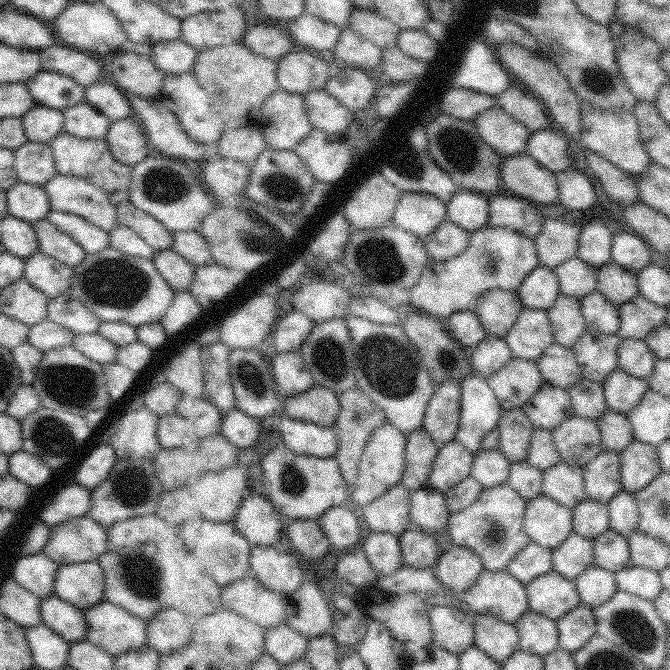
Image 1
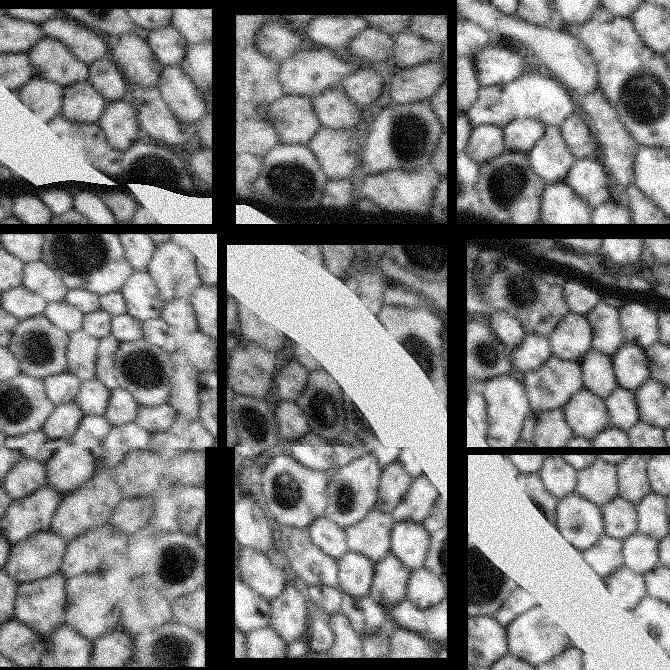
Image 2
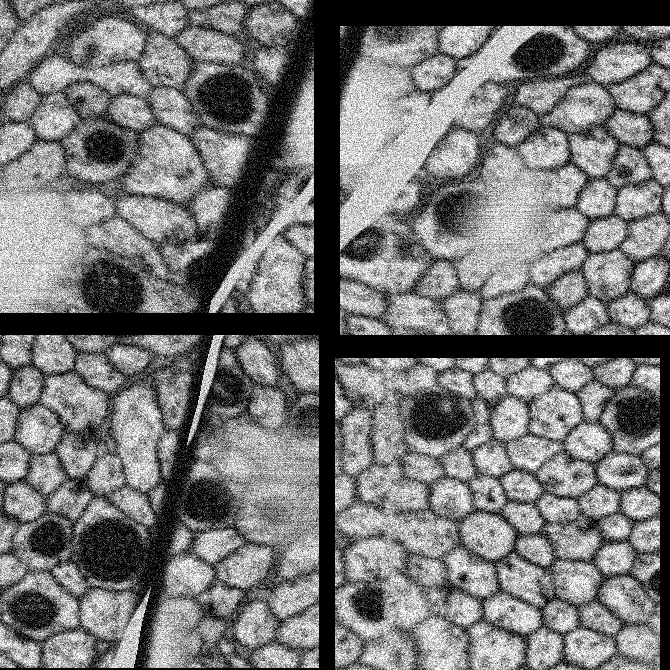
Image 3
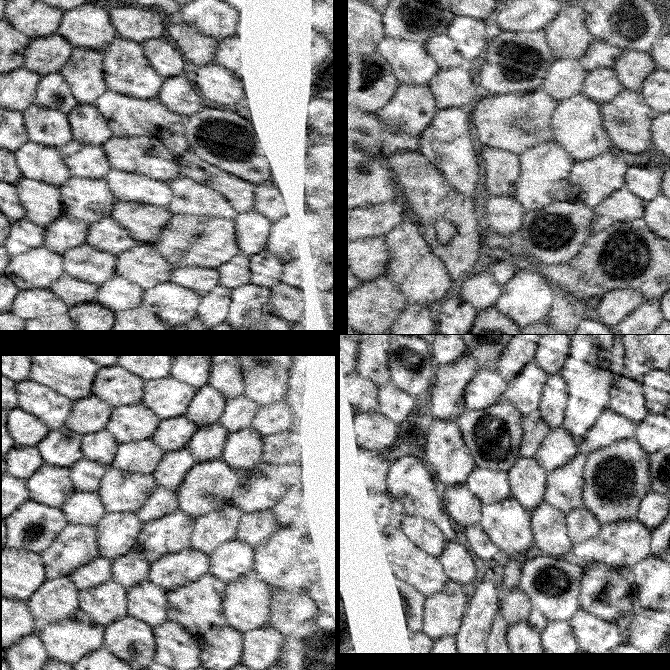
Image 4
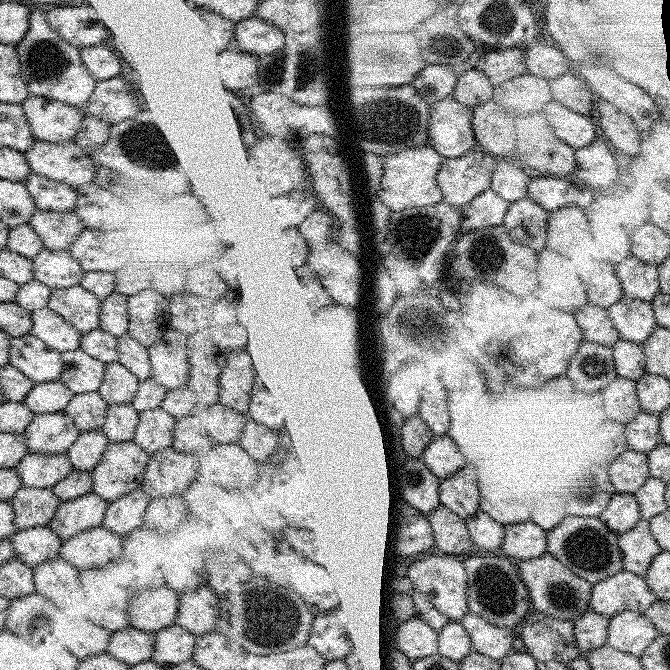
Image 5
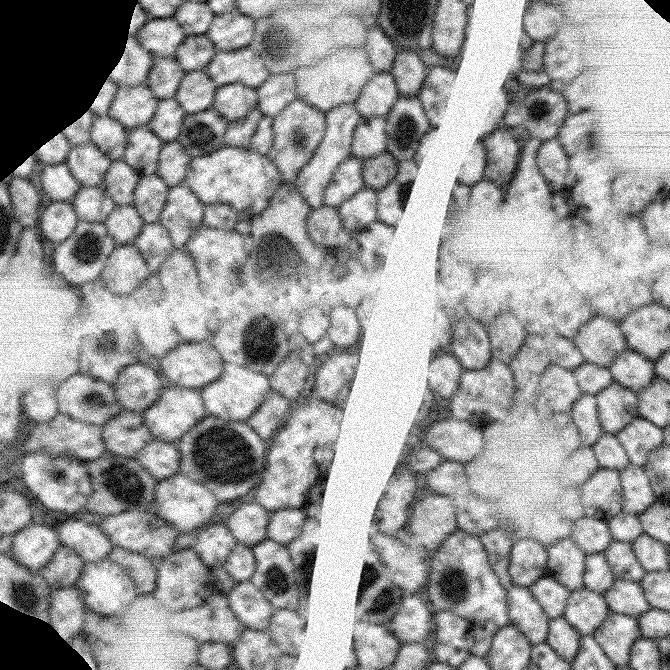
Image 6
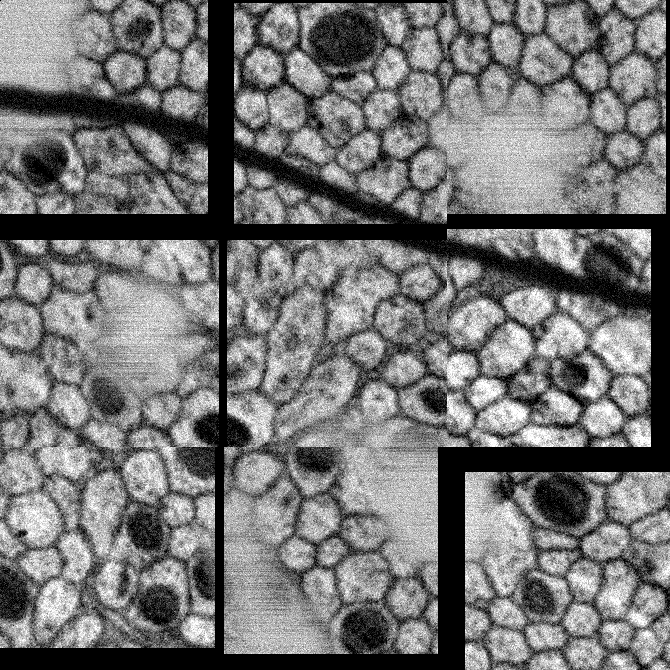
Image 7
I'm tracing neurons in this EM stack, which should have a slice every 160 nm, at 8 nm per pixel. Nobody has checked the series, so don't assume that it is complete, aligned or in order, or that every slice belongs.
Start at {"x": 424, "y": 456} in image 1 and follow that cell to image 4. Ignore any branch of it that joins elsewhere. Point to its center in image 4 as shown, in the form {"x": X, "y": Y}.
{"x": 535, "y": 431}

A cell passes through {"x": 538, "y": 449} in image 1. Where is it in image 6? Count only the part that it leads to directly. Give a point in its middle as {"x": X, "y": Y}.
{"x": 234, "y": 100}

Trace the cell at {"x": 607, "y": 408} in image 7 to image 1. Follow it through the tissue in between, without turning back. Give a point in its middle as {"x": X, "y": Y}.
{"x": 430, "y": 512}

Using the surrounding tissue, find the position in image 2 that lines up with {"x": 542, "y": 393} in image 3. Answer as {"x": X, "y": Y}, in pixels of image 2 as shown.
{"x": 52, "y": 326}

